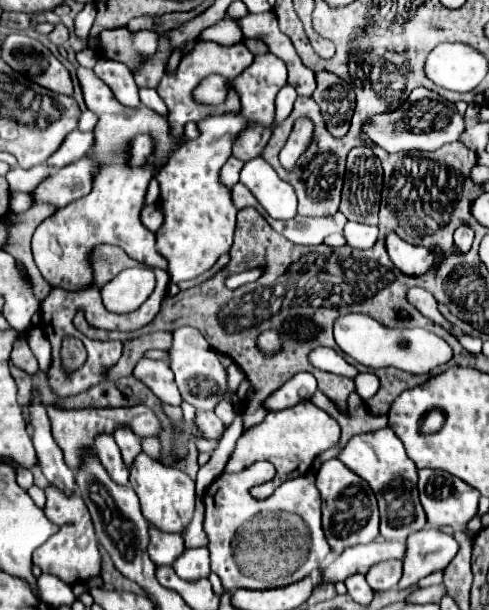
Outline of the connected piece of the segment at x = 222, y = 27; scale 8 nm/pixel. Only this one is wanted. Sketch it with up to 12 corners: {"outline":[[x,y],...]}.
{"outline":[[235,21],[223,23],[201,31],[199,41],[235,43],[243,39]]}

